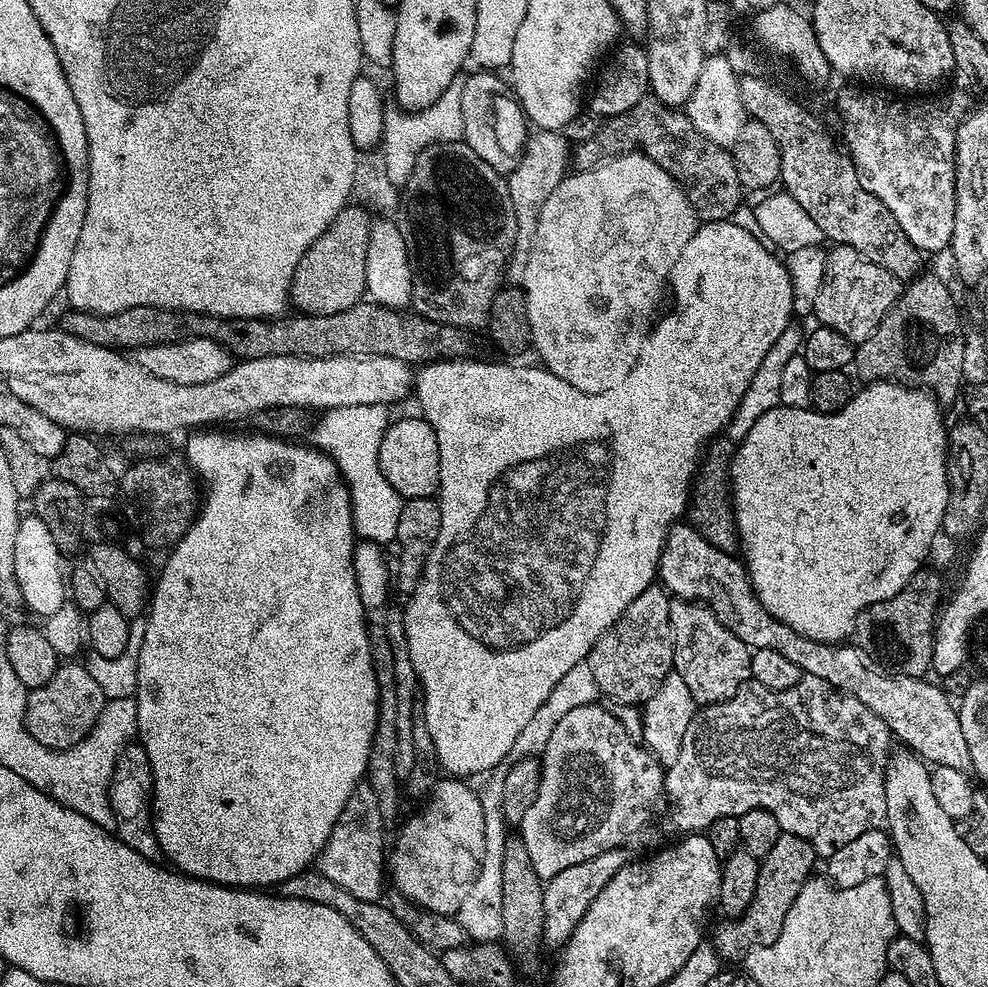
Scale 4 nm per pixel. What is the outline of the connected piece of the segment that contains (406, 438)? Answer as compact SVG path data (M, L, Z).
M423 415L404 416L401 420L393 419L389 423L388 429L384 431L382 446L378 450L378 462L382 474L386 474L386 482L394 486L394 490L405 501L410 499L435 497L440 487L440 459L438 458L438 438L434 434L432 427Z

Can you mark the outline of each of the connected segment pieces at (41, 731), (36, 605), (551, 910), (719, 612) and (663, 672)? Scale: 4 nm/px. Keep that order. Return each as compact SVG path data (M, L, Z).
M64 662L57 667L54 678L44 686L31 689L24 711L26 730L40 743L41 749L73 748L96 724L105 706L102 686L90 678L83 663Z
M35 514L20 517L18 538L14 538L14 574L20 587L20 599L29 604L40 618L54 614L66 602L66 568L60 565L62 554L46 522Z
M623 847L614 850L606 850L595 858L586 858L586 862L578 862L578 866L566 866L558 874L554 874L551 882L545 883L544 897L542 898L542 910L544 911L543 943L562 946L570 938L570 934L582 922L590 902L602 894L602 886L622 870L630 862L630 856L624 853Z
M677 522L669 528L668 537L664 539L664 549L660 555L658 580L673 597L689 602L699 602L707 606L716 615L718 622L722 622L722 626L726 626L726 630L730 630L730 634L734 634L734 638L738 638L749 650L758 648L775 650L778 654L782 654L782 658L794 662L794 666L798 666L803 675L822 678L822 682L830 682L830 686L858 698L862 706L866 706L875 716L882 718L882 722L893 737L897 736L900 730L932 732L936 730L934 726L946 726L946 728L952 726L952 715L958 711L957 705L953 701L952 704L948 701L947 694L938 685L931 684L928 678L899 676L896 672L890 672L887 668L880 667L880 663L861 648L820 644L817 640L811 640L790 630L790 626L778 622L778 618L771 616L762 606L762 602L758 602L756 591L748 580L747 567L733 553L718 550L718 546L710 546L710 542L702 538L700 531L693 525L691 528L690 525L684 523Z
M653 582L649 588L642 590L642 594L638 594L638 598L634 598L634 602L630 602L630 606L626 606L618 622L614 622L614 626L610 626L606 634L598 638L598 642L594 642L587 661L594 674L594 682L598 682L601 697L609 696L620 704L642 706L652 697L654 690L667 678L669 672L673 671L669 599L669 593L659 583Z

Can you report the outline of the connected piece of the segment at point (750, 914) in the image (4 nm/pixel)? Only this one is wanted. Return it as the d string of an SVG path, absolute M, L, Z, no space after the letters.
M789 832L780 833L778 842L774 842L774 850L770 850L770 854L760 860L758 886L754 886L754 898L750 906L746 906L741 916L725 919L725 924L718 925L716 933L710 936L712 948L721 961L743 962L750 950L771 944L778 934L782 934L782 922L786 922L786 914L790 914L790 906L794 906L798 890L802 890L802 886L813 875L812 863L817 863L817 860L810 842Z

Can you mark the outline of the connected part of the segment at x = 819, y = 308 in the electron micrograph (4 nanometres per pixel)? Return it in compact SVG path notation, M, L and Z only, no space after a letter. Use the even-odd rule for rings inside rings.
M845 244L827 249L825 278L814 301L812 316L821 325L836 330L852 343L863 343L882 322L882 318L896 305L902 291L902 282L890 270L870 262L858 250Z

